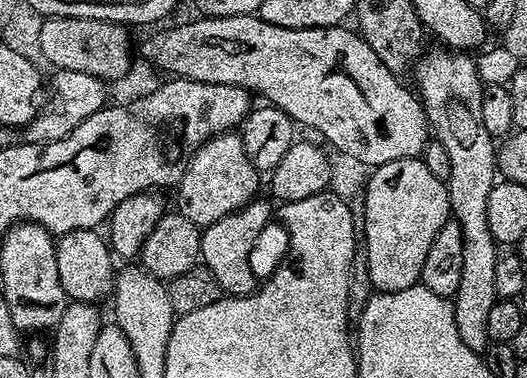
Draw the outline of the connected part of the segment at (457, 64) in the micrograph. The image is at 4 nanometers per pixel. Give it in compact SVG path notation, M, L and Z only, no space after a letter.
M437 46L434 52L426 51L415 65L416 72L416 91L425 105L432 135L447 146L447 154L451 154L451 178L447 181L449 210L463 234L463 274L459 278L459 290L451 300L455 326L464 344L481 354L491 343L487 334L487 317L491 314L491 306L495 306L499 299L495 294L495 262L499 245L487 226L487 198L494 184L498 183L499 173L495 138L487 134L479 114L483 85L477 73L476 59L464 51L450 50L445 46Z

